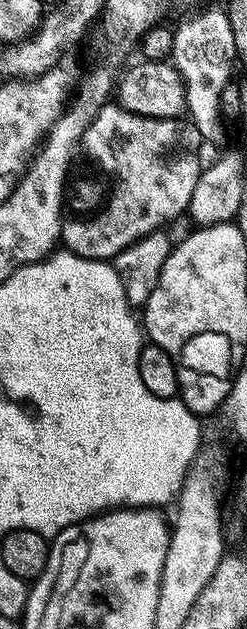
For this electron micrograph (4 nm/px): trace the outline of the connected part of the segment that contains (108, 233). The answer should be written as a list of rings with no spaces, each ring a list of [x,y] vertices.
[[[108,102],[89,122],[83,135],[82,147],[87,148],[86,155],[104,172],[108,172],[119,184],[115,184],[115,200],[111,208],[95,220],[95,224],[70,224],[64,219],[63,229],[59,231],[62,247],[74,256],[90,260],[114,261],[121,250],[145,238],[150,232],[160,231],[166,220],[175,220],[186,213],[191,206],[193,190],[197,190],[201,163],[199,164],[199,147],[204,147],[203,136],[190,119],[158,120],[148,116],[138,116],[125,110],[118,102]]]

